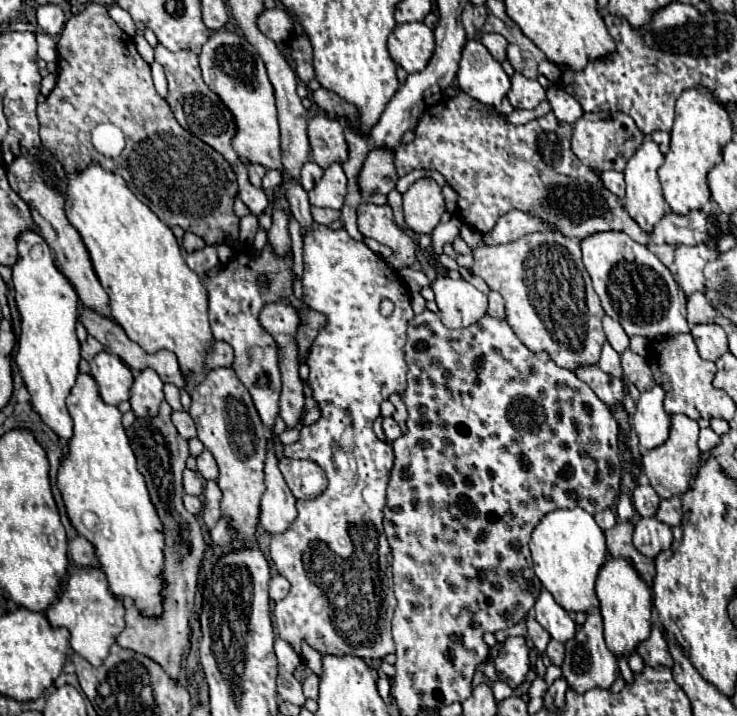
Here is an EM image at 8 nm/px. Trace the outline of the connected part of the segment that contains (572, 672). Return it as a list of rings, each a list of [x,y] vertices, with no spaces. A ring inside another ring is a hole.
[[[599,608],[587,612],[587,620],[583,622],[583,626],[579,626],[577,634],[565,642],[565,662],[561,664],[561,670],[567,684],[579,694],[591,688],[611,688],[611,684],[619,676],[617,656],[607,648],[603,640],[603,618]]]

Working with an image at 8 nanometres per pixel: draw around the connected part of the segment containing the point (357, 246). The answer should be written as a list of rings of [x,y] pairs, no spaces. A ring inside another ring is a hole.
[[[313,222],[303,238],[303,298],[311,310],[327,316],[327,324],[319,330],[309,352],[309,384],[313,398],[321,408],[321,418],[313,426],[301,428],[301,440],[285,446],[287,458],[315,460],[329,478],[329,488],[311,500],[297,500],[297,518],[289,530],[271,538],[271,558],[289,582],[291,592],[275,604],[273,616],[279,636],[287,640],[297,652],[301,640],[307,640],[319,654],[353,654],[365,660],[379,660],[395,652],[391,638],[391,618],[397,604],[393,596],[392,567],[387,564],[391,552],[383,532],[383,508],[389,474],[393,468],[393,448],[381,442],[373,432],[373,420],[379,416],[379,404],[391,394],[403,394],[407,362],[403,354],[407,324],[413,318],[411,294],[393,268],[383,258],[371,252],[363,242],[349,238],[345,228],[331,230],[329,226]],[[383,300],[391,300],[395,310],[391,316],[379,312]],[[343,440],[353,440],[353,450],[347,452]]]

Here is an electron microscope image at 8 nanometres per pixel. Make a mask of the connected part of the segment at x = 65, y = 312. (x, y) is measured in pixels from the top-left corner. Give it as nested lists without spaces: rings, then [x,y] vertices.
[[[25,230],[19,234],[17,240],[17,262],[13,266],[13,290],[15,290],[15,302],[21,312],[21,336],[19,336],[19,350],[15,356],[19,374],[25,382],[25,388],[31,394],[31,406],[39,414],[41,422],[45,422],[59,438],[69,440],[73,436],[73,420],[67,412],[65,398],[69,390],[75,384],[75,378],[79,374],[79,340],[75,334],[75,322],[77,322],[77,294],[69,280],[57,270],[53,262],[53,254],[47,246],[47,242],[33,230]]]

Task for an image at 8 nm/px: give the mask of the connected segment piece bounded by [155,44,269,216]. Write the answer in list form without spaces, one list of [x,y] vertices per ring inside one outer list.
[[[157,46],[155,48],[155,62],[159,62],[165,70],[165,76],[167,76],[167,82],[169,82],[169,96],[167,96],[167,104],[171,106],[177,122],[187,130],[191,132],[193,136],[197,136],[199,140],[203,140],[205,144],[209,144],[211,148],[215,148],[233,168],[235,176],[237,176],[237,184],[239,184],[239,198],[249,206],[249,210],[259,216],[269,200],[265,196],[263,190],[257,190],[249,178],[247,178],[247,164],[241,162],[241,158],[237,156],[237,152],[233,150],[231,146],[231,140],[237,132],[237,126],[233,122],[233,114],[231,110],[221,102],[221,98],[217,98],[217,94],[213,94],[203,78],[201,78],[201,68],[199,68],[199,62],[197,62],[197,56],[191,52],[191,50],[179,50],[179,52],[171,52],[167,50],[165,46]]]

